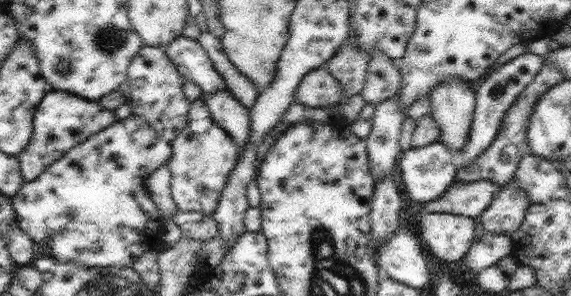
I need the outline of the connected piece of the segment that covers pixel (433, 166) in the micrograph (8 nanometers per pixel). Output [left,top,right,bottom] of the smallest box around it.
[398,141,455,201]

